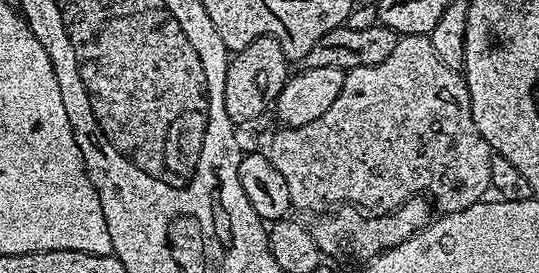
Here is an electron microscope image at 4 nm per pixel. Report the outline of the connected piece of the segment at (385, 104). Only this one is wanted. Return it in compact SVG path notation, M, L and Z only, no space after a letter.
M427 35L400 36L389 59L373 67L346 70L341 95L333 99L325 115L313 119L313 123L278 131L271 146L266 146L267 158L289 186L292 206L314 215L332 207L354 207L371 215L393 213L420 195L430 198L440 214L456 213L484 200L491 189L493 154L481 131L477 131L477 123L473 123L467 83L460 70L445 67L437 59Z

